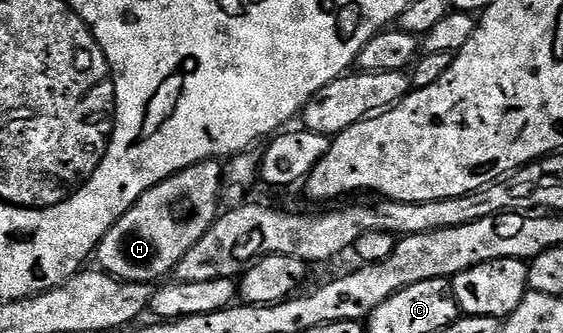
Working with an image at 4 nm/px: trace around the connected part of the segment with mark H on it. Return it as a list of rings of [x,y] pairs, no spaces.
[[[218,160],[202,161],[157,183],[153,188],[146,189],[141,195],[141,199],[137,199],[135,206],[99,242],[98,268],[121,281],[155,283],[158,282],[158,277],[163,277],[166,273],[174,274],[189,249],[199,242],[201,235],[205,235],[205,231],[209,231],[209,227],[221,212],[219,193],[221,197],[224,192],[223,170],[224,166]]]

